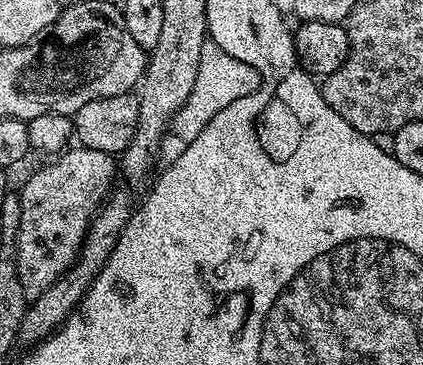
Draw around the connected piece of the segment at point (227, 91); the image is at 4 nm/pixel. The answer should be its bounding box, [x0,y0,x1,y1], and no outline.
[172,40,261,143]

